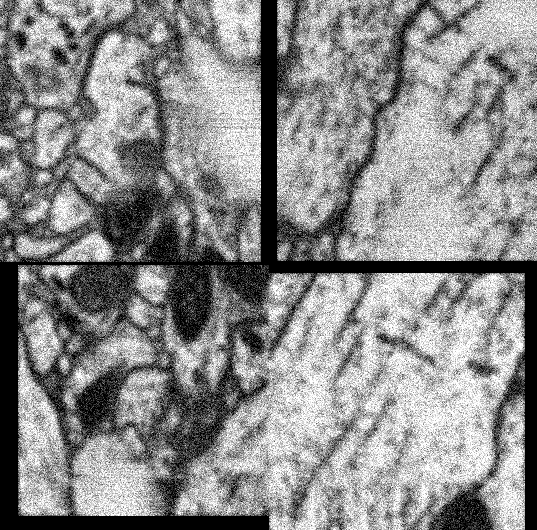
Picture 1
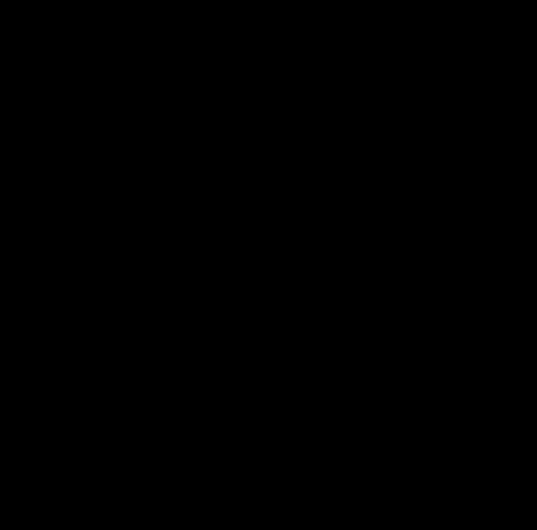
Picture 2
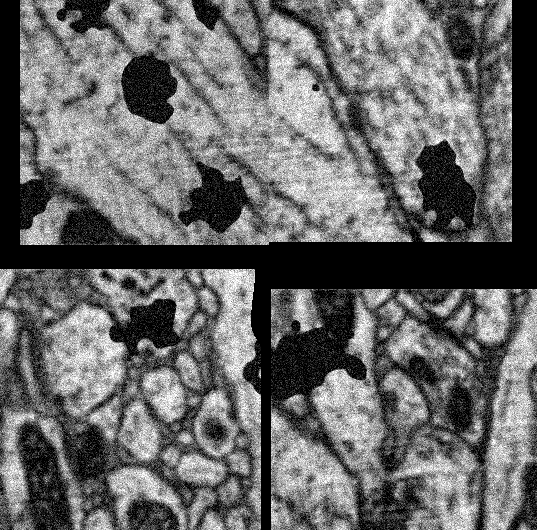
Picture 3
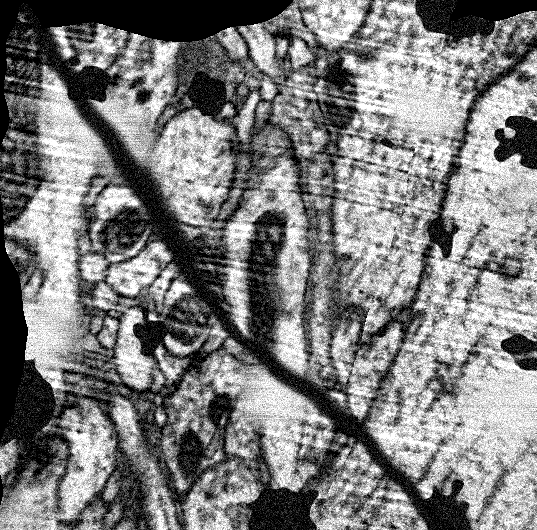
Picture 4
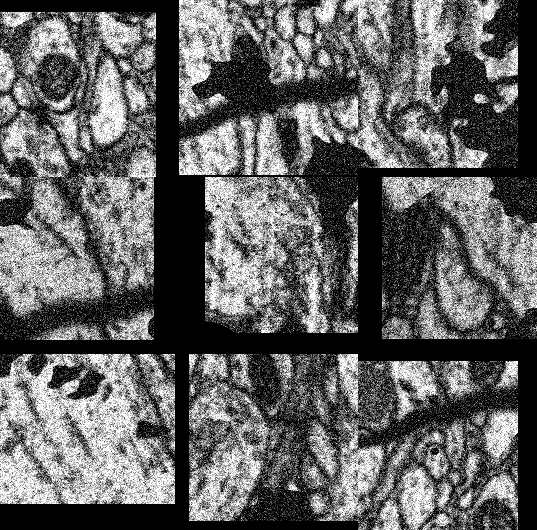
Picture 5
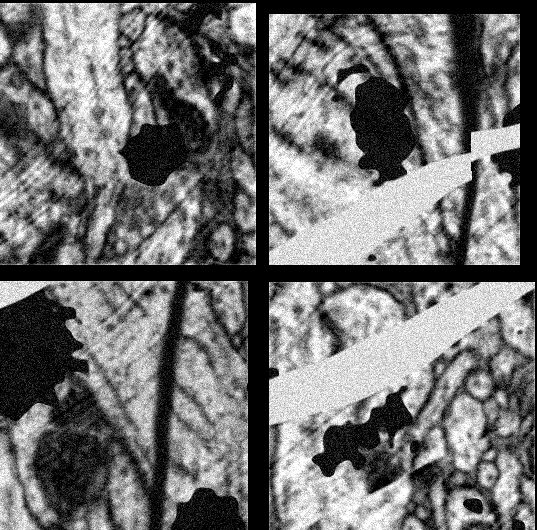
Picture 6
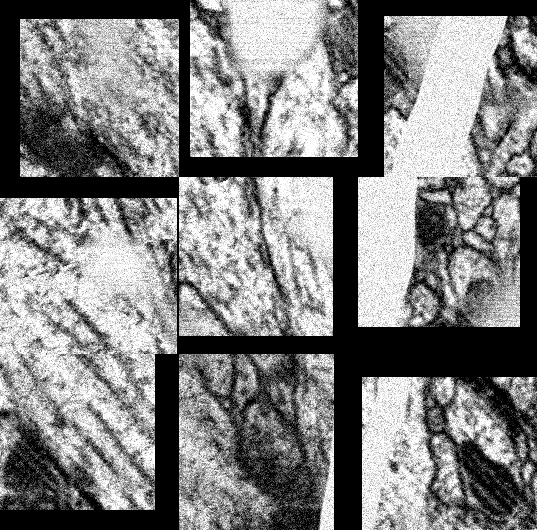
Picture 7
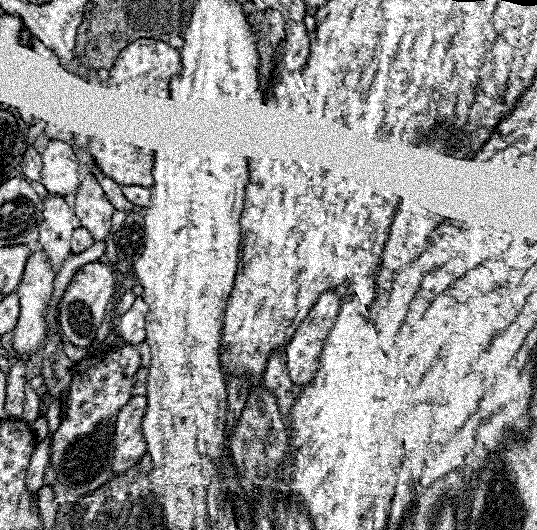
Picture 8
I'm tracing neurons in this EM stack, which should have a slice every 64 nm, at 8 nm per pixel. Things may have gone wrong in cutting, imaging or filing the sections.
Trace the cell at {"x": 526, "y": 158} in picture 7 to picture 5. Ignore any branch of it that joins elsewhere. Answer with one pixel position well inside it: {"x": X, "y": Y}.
{"x": 433, "y": 459}

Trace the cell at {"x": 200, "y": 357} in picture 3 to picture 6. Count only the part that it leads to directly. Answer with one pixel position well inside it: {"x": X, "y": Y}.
{"x": 502, "y": 365}

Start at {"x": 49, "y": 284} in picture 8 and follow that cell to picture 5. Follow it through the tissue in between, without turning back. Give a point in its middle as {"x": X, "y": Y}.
{"x": 110, "y": 118}

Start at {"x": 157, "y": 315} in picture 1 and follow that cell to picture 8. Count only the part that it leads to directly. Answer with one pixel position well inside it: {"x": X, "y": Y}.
{"x": 130, "y": 361}

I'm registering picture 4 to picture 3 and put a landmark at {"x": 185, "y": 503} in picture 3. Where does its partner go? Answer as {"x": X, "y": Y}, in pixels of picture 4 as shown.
{"x": 157, "y": 299}

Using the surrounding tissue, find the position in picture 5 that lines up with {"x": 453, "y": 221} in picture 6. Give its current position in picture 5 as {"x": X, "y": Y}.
{"x": 113, "y": 335}

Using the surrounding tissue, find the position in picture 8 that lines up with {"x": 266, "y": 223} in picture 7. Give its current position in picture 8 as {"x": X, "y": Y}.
{"x": 233, "y": 237}

